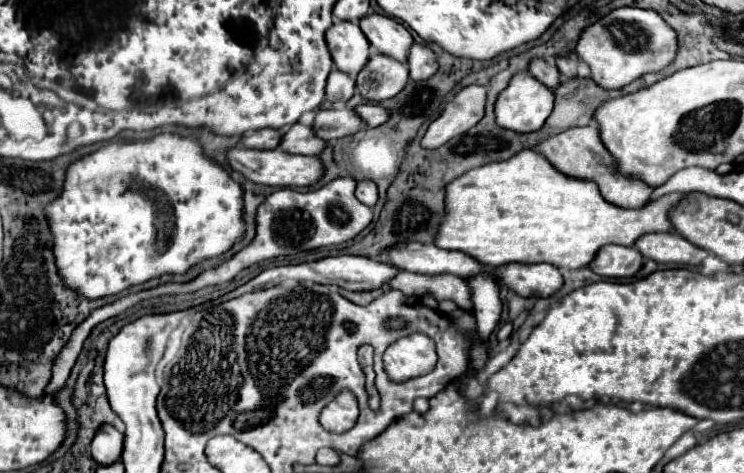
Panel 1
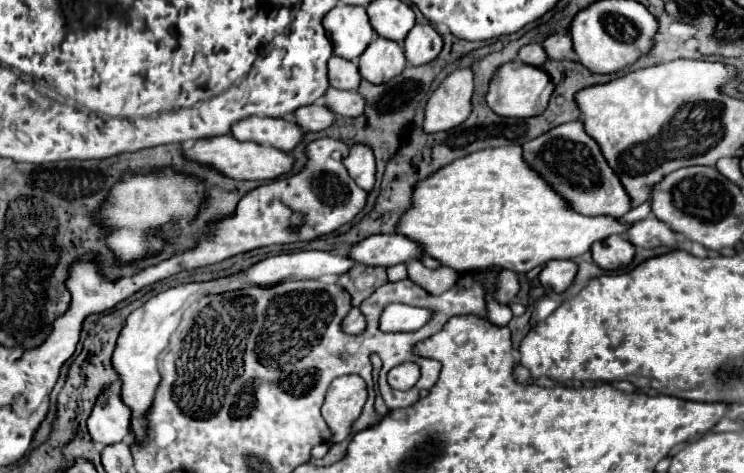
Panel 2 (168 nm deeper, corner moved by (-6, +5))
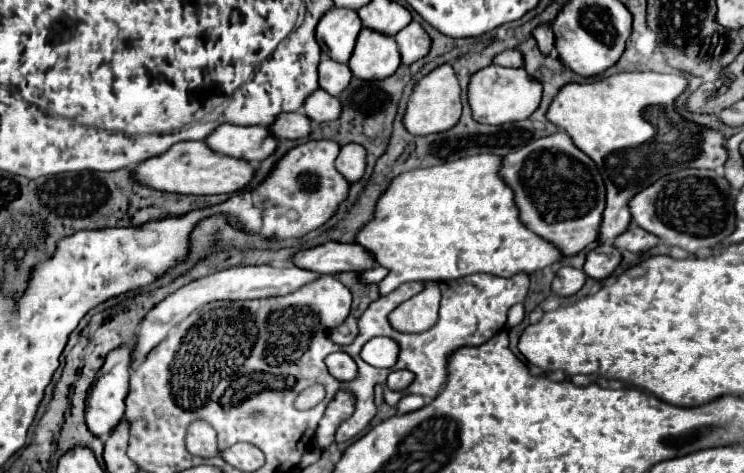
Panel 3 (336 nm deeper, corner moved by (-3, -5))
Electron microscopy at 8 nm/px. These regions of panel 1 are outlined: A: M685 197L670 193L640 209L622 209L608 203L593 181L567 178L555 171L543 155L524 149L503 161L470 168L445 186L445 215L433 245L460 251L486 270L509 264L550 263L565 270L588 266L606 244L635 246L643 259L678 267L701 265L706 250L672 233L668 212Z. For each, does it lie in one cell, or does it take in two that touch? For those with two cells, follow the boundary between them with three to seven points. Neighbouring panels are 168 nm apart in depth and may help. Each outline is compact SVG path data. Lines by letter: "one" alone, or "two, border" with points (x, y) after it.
A: two, border (670, 232), (646, 232), (633, 243), (634, 245)

